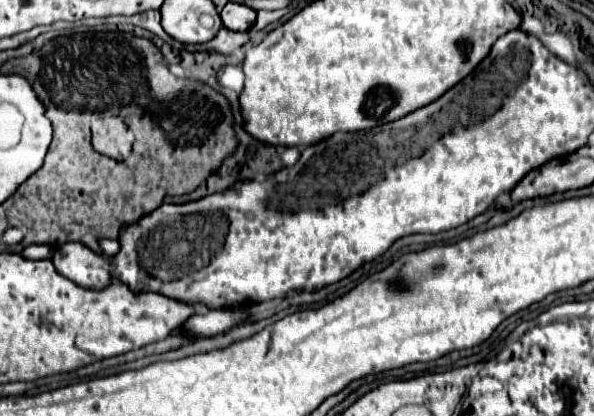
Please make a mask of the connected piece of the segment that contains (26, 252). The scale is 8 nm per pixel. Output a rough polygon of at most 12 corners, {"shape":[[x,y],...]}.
{"shape":[[31,245],[23,249],[27,259],[51,259],[53,247]]}

